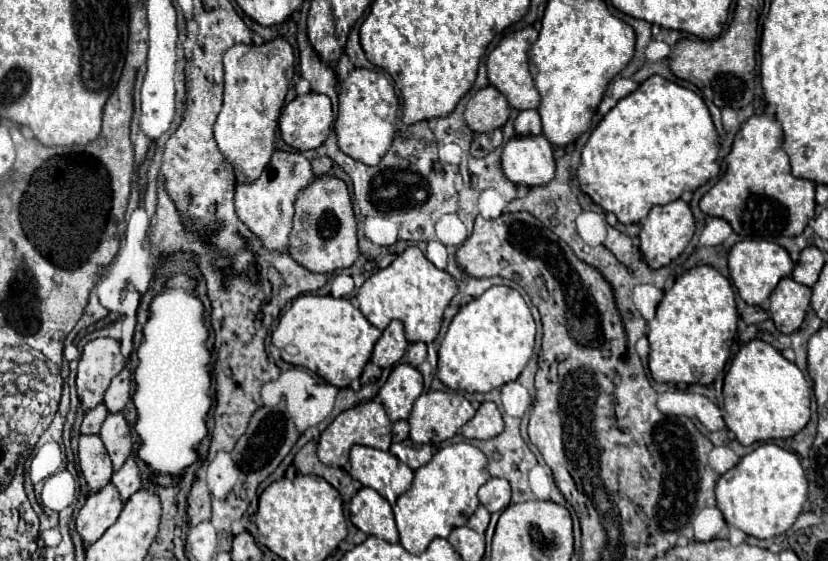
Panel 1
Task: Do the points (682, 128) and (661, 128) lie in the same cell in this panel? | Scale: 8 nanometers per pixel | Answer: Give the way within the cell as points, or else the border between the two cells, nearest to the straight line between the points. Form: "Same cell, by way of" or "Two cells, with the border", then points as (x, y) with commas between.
Same cell, by way of (681, 133), (667, 140)

